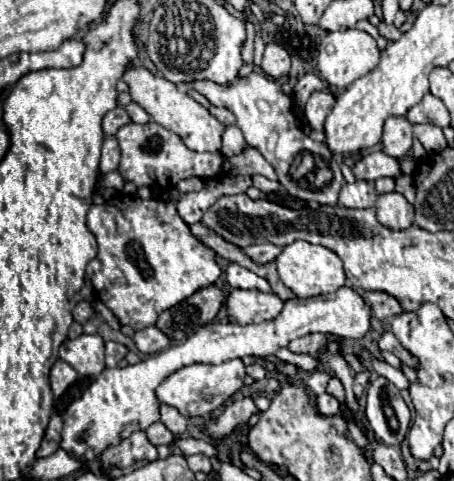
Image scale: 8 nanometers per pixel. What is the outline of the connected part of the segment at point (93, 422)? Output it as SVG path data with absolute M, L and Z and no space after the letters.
M340 287L334 293L308 297L308 299L290 299L284 301L284 309L276 319L262 321L260 325L236 325L236 323L208 323L200 327L192 337L188 337L180 345L172 345L166 351L160 351L136 365L128 365L124 369L104 369L96 381L84 391L80 399L76 399L64 417L64 429L60 439L60 449L80 461L96 459L104 449L118 445L122 439L130 437L134 431L144 431L152 423L160 419L156 387L164 377L182 369L184 365L194 363L222 363L236 357L268 357L276 355L278 349L286 347L292 339L304 337L308 333L330 333L336 337L354 337L360 339L370 329L372 311L370 305L364 303L360 293L352 287Z

